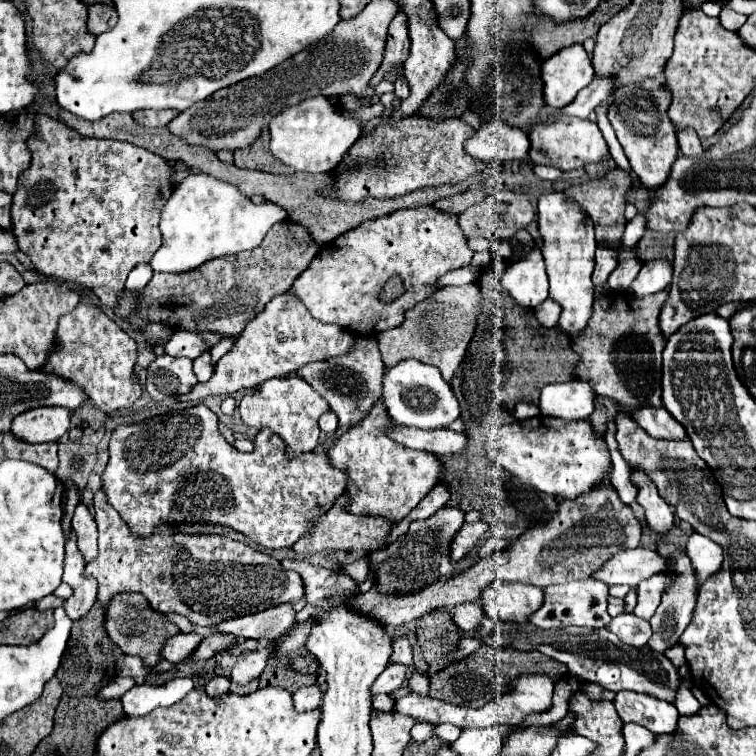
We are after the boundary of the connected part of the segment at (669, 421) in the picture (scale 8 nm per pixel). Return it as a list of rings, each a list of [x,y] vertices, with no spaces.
[[[637,407],[631,411],[633,421],[655,439],[687,439],[679,421],[675,421],[663,407]]]

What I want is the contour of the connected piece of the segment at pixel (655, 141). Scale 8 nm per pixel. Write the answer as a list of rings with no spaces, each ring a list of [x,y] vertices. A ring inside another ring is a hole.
[[[645,79],[643,83],[629,83],[615,89],[613,103],[607,113],[615,135],[629,159],[631,171],[637,173],[637,177],[647,189],[657,189],[661,183],[665,183],[665,177],[669,177],[669,169],[679,153],[675,127],[667,115],[669,103],[669,89],[665,89],[665,85],[659,85],[653,79]]]

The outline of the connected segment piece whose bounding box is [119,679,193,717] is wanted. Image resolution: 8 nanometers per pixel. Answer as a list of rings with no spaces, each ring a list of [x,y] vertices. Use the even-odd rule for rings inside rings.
[[[169,679],[165,685],[133,685],[119,701],[127,715],[145,715],[157,707],[171,707],[193,689],[193,679]]]

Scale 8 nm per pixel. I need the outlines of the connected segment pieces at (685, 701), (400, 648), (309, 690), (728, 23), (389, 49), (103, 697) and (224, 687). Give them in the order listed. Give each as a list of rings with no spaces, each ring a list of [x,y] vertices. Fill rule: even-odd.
[[[679,679],[679,691],[677,691],[677,695],[675,695],[675,707],[677,707],[677,711],[681,713],[681,715],[685,715],[685,713],[697,713],[697,707],[701,707],[699,705],[699,701],[693,697],[693,693],[691,693],[691,685],[689,685],[689,681],[687,679]]]
[[[399,637],[399,639],[393,643],[391,661],[403,663],[403,665],[411,665],[411,645],[409,645],[409,641],[407,641],[405,637]]]
[[[303,685],[295,691],[293,699],[295,699],[295,709],[297,711],[309,711],[319,707],[321,703],[321,687],[319,685]]]
[[[723,7],[721,13],[719,13],[719,21],[725,23],[725,27],[729,31],[737,31],[747,21],[747,15],[741,15],[741,13],[737,13],[737,11],[729,9],[729,7]]]
[[[399,9],[395,19],[389,25],[387,35],[387,47],[385,47],[385,59],[379,67],[379,71],[371,79],[371,87],[377,85],[377,81],[383,81],[387,73],[393,73],[393,65],[403,65],[405,57],[409,55],[409,29],[407,29],[407,15]]]
[[[117,677],[113,683],[101,687],[97,691],[97,699],[99,701],[107,701],[107,699],[119,699],[135,681],[131,677]]]
[[[215,675],[205,683],[205,691],[209,697],[219,697],[221,693],[229,693],[229,679],[223,675]]]

